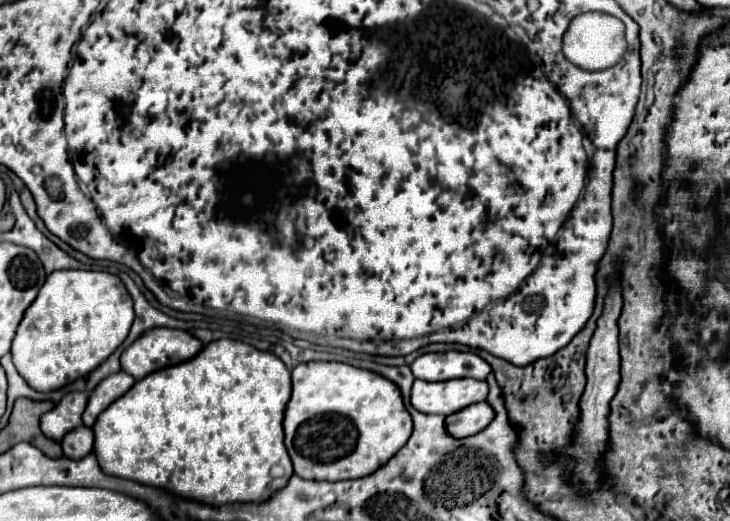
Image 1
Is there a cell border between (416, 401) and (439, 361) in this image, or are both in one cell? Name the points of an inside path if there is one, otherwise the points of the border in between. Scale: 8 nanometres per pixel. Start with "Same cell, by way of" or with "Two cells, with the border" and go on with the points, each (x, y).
Two cells, with the border (415, 379), (425, 380), (426, 382), (441, 382), (460, 378), (475, 378), (476, 380), (485, 380)

